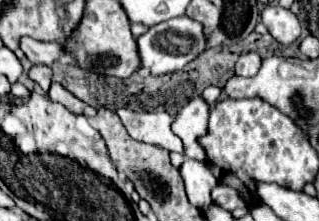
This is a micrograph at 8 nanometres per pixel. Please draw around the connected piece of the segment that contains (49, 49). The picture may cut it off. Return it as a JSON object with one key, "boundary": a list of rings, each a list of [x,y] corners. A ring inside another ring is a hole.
{"boundary":[[[23,36],[19,40],[19,48],[25,52],[31,64],[51,64],[55,58],[63,56],[63,48],[59,42],[39,42],[29,36]]]}

